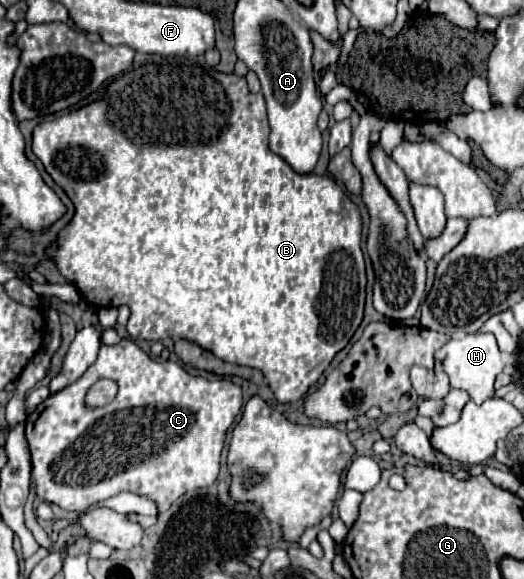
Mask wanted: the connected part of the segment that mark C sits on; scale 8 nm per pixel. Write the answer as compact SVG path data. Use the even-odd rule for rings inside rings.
M121 340L115 346L101 346L97 360L87 368L87 372L73 384L69 384L67 388L51 394L47 400L43 400L35 412L31 412L27 416L27 428L25 428L25 436L29 442L29 450L31 450L31 476L35 480L37 486L37 496L43 498L49 504L57 504L63 510L69 512L85 512L91 504L97 504L101 500L107 500L111 496L117 496L119 492L135 492L139 496L147 496L151 500L157 502L159 512L165 512L179 496L183 496L189 490L195 488L207 488L217 480L219 474L219 460L221 460L221 450L225 446L225 432L229 430L229 426L233 424L235 416L241 412L243 406L243 392L237 384L233 384L231 380L205 380L201 376L191 376L187 374L179 364L175 362L155 362L149 358L149 354L145 354L133 340ZM99 378L111 378L119 384L119 392L115 396L113 402L109 402L107 406L101 408L91 408L85 406L85 392L91 388L91 384L95 384Z

